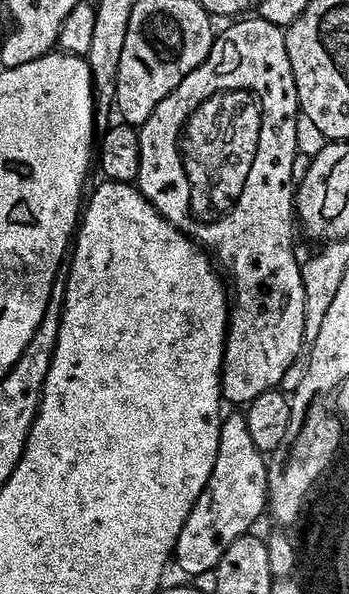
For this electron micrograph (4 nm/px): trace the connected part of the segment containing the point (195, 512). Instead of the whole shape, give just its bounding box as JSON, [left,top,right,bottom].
[173,410,267,576]

